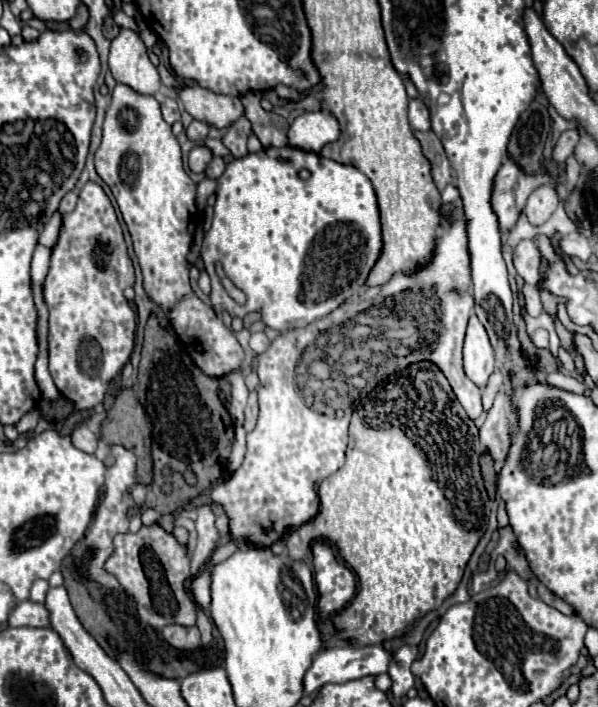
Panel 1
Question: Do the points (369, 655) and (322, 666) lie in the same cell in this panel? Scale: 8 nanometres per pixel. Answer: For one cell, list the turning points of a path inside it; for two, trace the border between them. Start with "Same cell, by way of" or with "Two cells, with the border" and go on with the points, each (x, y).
Same cell, by way of (340, 659)

